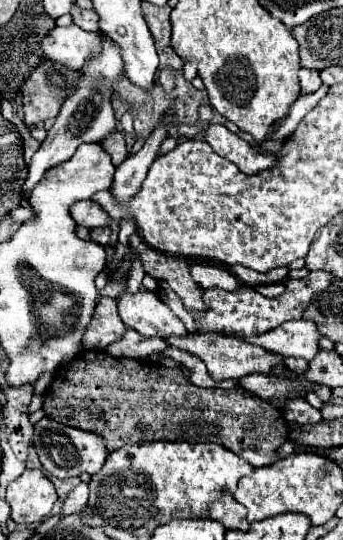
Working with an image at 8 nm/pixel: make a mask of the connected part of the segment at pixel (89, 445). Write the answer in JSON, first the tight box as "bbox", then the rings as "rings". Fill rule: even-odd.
{"bbox":[33,418,109,478],"rings":[[[43,418],[35,424],[33,446],[39,454],[43,468],[57,478],[71,478],[71,476],[79,476],[83,472],[95,474],[103,468],[103,464],[109,456],[105,440],[99,434],[77,430],[77,428],[71,428],[71,426],[65,426],[65,424],[57,424],[57,422],[47,420],[47,418]]]}

